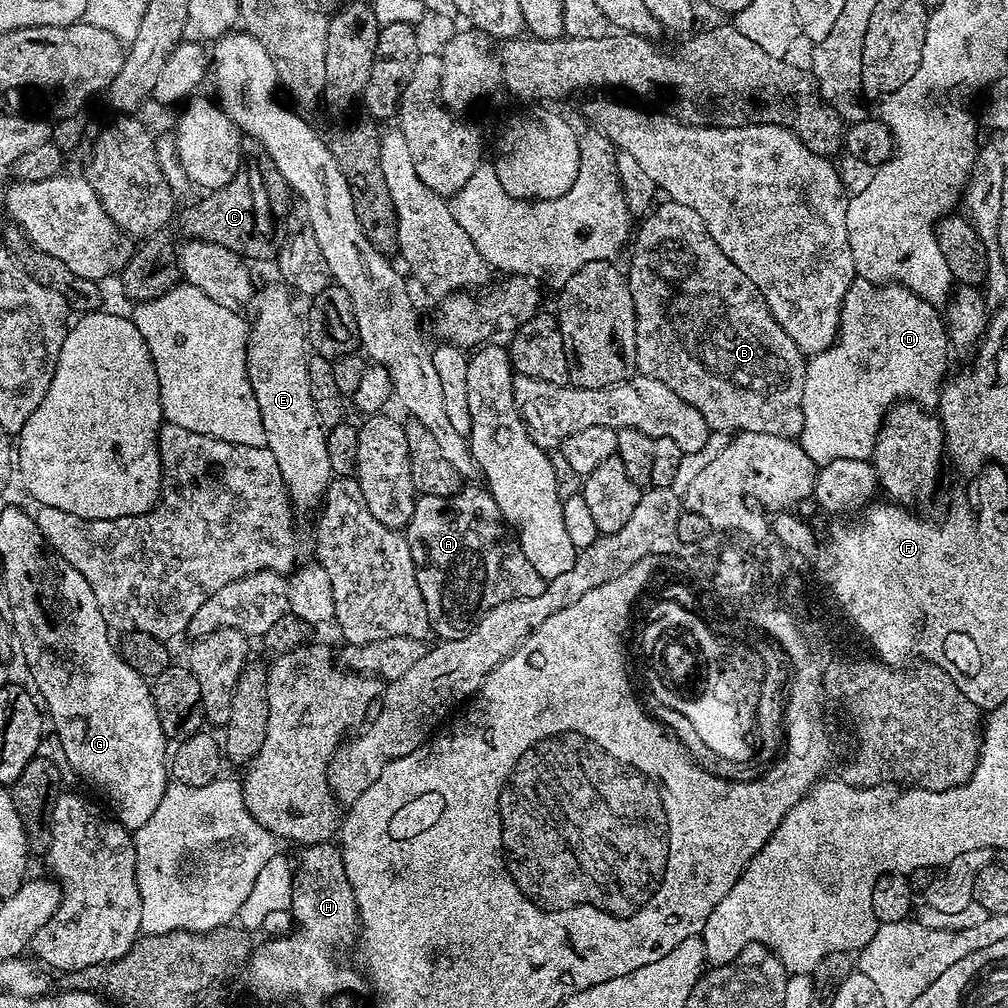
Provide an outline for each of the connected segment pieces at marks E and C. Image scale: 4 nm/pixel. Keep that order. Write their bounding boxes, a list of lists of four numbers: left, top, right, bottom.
[[247,284,334,509],[179,163,278,262]]

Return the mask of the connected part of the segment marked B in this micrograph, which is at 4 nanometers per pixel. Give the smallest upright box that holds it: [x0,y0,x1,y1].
[626,200,806,438]

